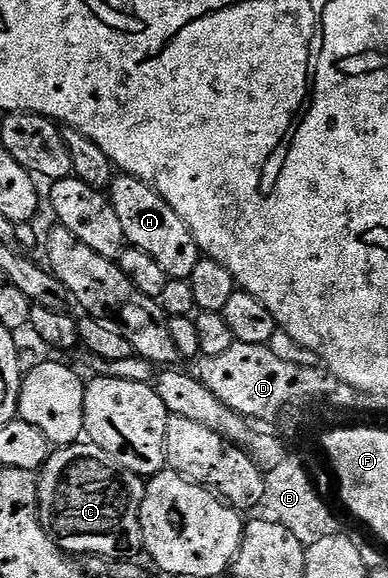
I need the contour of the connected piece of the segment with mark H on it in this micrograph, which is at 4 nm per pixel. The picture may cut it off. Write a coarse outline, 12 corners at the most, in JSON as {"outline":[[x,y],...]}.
{"outline":[[117,174],[110,198],[125,240],[187,279],[194,233],[150,185]]}

